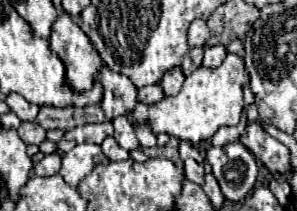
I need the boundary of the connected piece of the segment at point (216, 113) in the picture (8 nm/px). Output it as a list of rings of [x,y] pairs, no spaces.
[[[228,53],[224,63],[216,69],[198,67],[192,75],[186,77],[180,93],[176,97],[162,97],[158,103],[136,103],[134,111],[128,113],[134,125],[148,123],[154,135],[166,133],[180,141],[190,141],[198,145],[200,141],[212,139],[212,135],[224,125],[238,125],[242,113],[242,85],[248,81],[244,61],[238,55]]]

